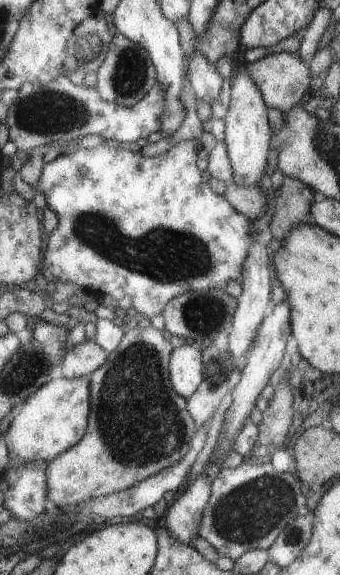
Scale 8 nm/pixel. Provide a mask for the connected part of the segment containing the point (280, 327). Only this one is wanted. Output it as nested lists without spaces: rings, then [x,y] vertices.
[[[283,297],[281,301],[277,301],[275,307],[271,307],[267,311],[267,315],[261,319],[261,323],[257,325],[255,329],[255,335],[253,335],[253,345],[249,347],[249,351],[245,351],[245,359],[243,359],[243,371],[241,371],[241,377],[239,377],[239,383],[235,385],[233,393],[229,395],[231,399],[231,407],[227,409],[227,415],[225,415],[225,421],[223,421],[223,427],[221,427],[221,433],[219,433],[219,441],[217,441],[217,447],[215,447],[215,453],[211,455],[211,461],[209,463],[219,463],[221,457],[227,453],[227,445],[231,445],[231,439],[233,435],[243,427],[243,423],[249,419],[249,413],[253,411],[253,405],[257,401],[257,395],[261,393],[261,389],[269,383],[271,379],[271,373],[279,367],[279,361],[283,359],[283,353],[285,353],[285,345],[287,345],[287,339],[291,337],[291,329],[289,329],[289,303],[287,299]]]

